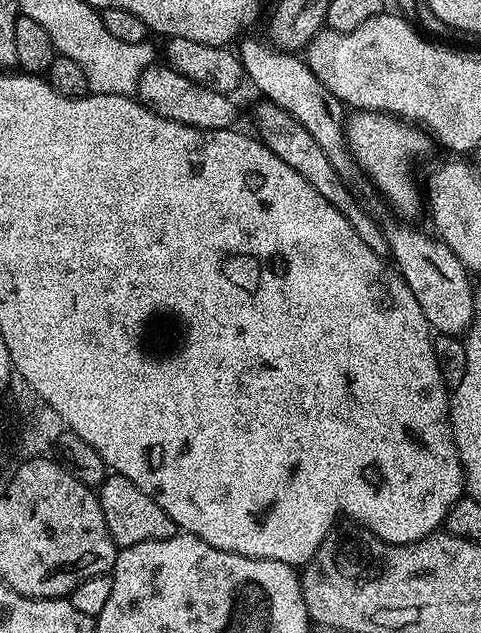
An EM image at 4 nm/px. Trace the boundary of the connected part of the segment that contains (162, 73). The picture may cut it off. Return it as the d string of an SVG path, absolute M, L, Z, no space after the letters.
M168 63L160 64L152 64L142 75L138 90L140 104L174 123L182 123L195 129L227 129L235 122L232 121L236 117L232 110L233 98L229 94L219 93L209 85L192 81Z

